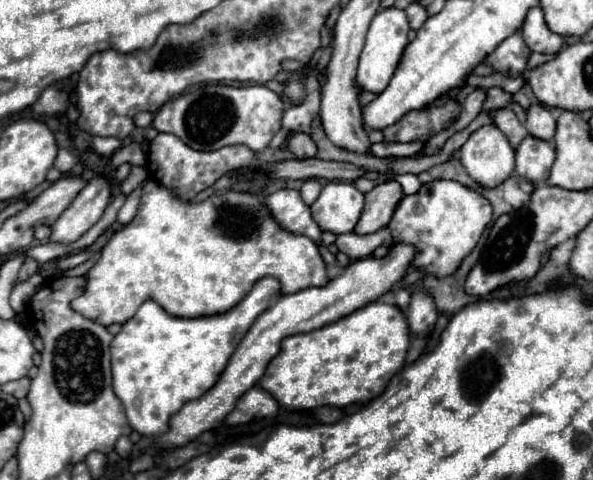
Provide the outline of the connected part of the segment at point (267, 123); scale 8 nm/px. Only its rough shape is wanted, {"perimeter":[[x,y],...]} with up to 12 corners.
{"perimeter":[[210,83],[156,113],[198,151],[270,145],[286,107],[266,85]]}

